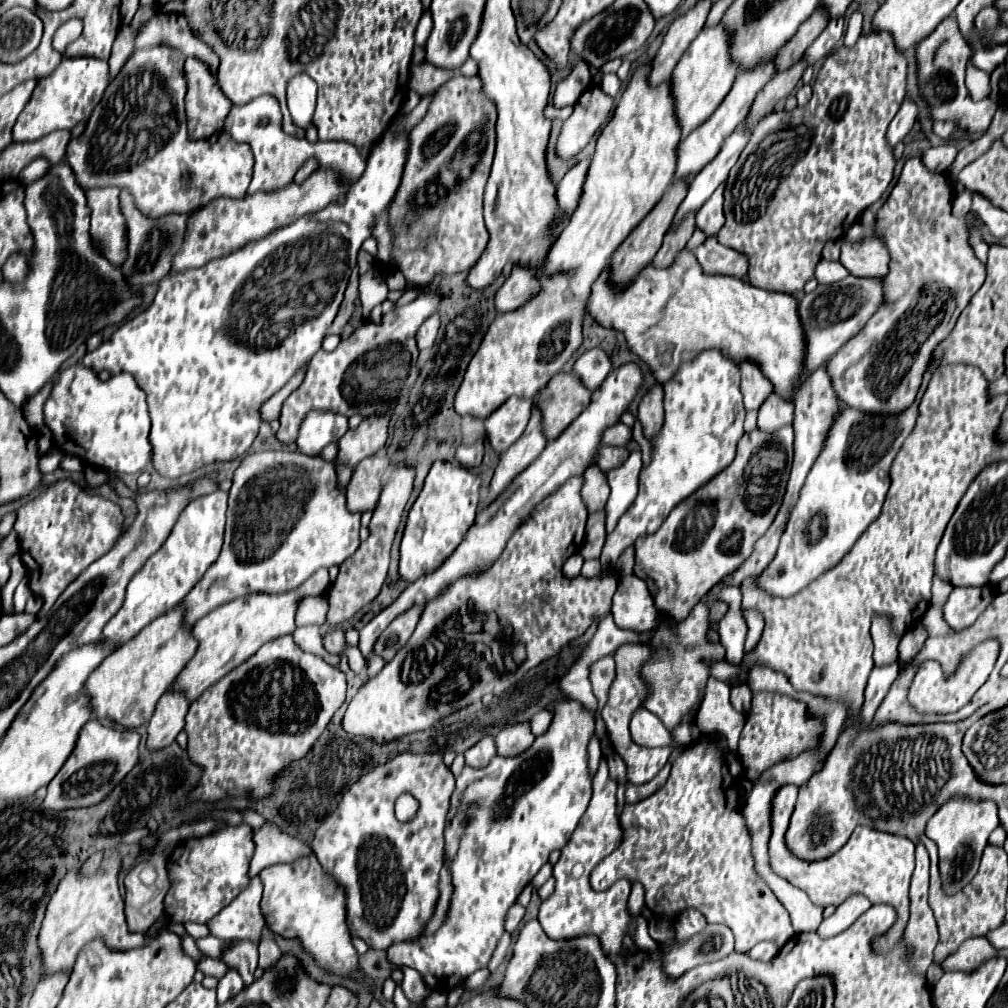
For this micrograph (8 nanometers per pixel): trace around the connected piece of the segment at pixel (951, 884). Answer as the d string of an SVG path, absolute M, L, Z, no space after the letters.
M962 797L950 799L950 803L942 805L938 813L926 825L926 837L930 837L938 845L940 855L940 879L946 895L956 895L962 891L972 877L976 875L976 863L980 863L980 853L988 845L988 835L998 827L998 813L992 801L972 803Z

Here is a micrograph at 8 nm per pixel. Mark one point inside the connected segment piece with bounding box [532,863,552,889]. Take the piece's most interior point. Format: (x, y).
(545, 873)

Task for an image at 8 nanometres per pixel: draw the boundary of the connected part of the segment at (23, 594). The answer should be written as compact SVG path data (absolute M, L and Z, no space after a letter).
M26 577L22 579L22 583L16 587L16 593L14 593L14 613L22 613L24 611L24 605L30 597L30 587L26 585Z

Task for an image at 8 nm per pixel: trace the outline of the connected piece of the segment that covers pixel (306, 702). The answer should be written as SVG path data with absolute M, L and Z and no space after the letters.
M292 635L278 637L262 645L254 657L232 669L190 705L184 727L188 733L188 755L204 769L198 787L190 793L190 797L200 801L218 801L226 795L242 795L246 791L252 791L256 799L272 795L278 771L308 753L312 743L326 729L334 711L344 703L344 695L344 673L330 667L320 655L302 651L292 641Z

